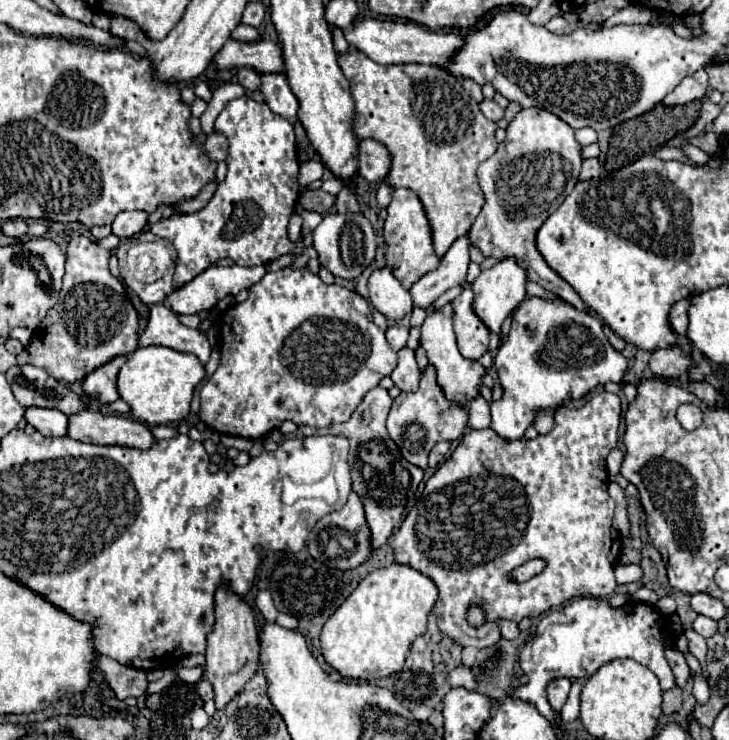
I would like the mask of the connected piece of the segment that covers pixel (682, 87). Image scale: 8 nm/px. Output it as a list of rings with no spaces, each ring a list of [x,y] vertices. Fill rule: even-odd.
[[[699,70],[691,76],[687,76],[673,92],[669,92],[663,98],[663,106],[679,106],[679,104],[689,104],[693,100],[703,98],[707,92],[707,72]]]

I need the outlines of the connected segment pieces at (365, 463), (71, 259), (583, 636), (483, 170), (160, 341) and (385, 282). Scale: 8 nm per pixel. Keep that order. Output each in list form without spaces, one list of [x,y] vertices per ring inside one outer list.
[[[375,386],[365,394],[349,422],[341,422],[337,426],[327,426],[327,428],[311,428],[311,426],[299,426],[299,432],[303,436],[313,436],[313,434],[339,434],[345,436],[351,446],[353,446],[353,460],[349,460],[351,466],[351,478],[353,478],[353,490],[363,498],[365,504],[365,518],[371,528],[371,546],[377,550],[387,538],[391,536],[393,528],[401,522],[407,506],[409,494],[415,494],[417,486],[423,480],[423,470],[417,466],[411,466],[403,456],[399,458],[399,448],[397,444],[389,438],[385,420],[389,414],[393,400],[389,392],[381,386]]]
[[[112,233],[99,242],[91,242],[85,236],[75,236],[69,242],[59,300],[33,332],[29,346],[17,356],[19,364],[41,366],[53,378],[73,384],[113,356],[131,354],[137,348],[137,312],[123,284],[113,278],[107,268],[111,250],[117,248],[119,242]]]
[[[575,598],[563,608],[545,614],[537,626],[535,638],[521,650],[519,664],[529,678],[529,684],[517,688],[515,696],[533,702],[537,710],[553,722],[553,710],[547,700],[547,686],[551,680],[591,678],[601,666],[623,658],[633,658],[647,666],[659,678],[663,692],[667,692],[673,688],[675,678],[665,658],[665,648],[673,642],[671,616],[663,614],[655,606],[631,600],[613,608],[605,598]]]
[[[541,108],[521,110],[507,128],[507,140],[501,142],[497,152],[477,168],[485,204],[469,230],[469,238],[483,256],[493,256],[497,260],[517,258],[529,280],[551,290],[577,310],[595,314],[585,306],[579,294],[547,266],[535,246],[535,234],[541,224],[561,206],[579,182],[581,162],[581,144],[575,140],[573,128],[567,122]]]
[[[163,304],[151,306],[149,322],[139,338],[139,346],[169,346],[179,352],[191,352],[195,354],[203,364],[207,364],[211,346],[207,342],[207,336],[199,330],[187,328],[177,320],[177,316]]]
[[[385,266],[383,270],[375,270],[369,278],[369,302],[375,310],[379,310],[385,318],[399,322],[405,314],[413,310],[413,298],[409,290],[405,290],[399,280]]]

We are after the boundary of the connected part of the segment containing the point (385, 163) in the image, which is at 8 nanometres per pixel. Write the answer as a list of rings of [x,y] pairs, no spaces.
[[[359,140],[359,176],[367,182],[385,180],[391,170],[391,154],[377,140]]]

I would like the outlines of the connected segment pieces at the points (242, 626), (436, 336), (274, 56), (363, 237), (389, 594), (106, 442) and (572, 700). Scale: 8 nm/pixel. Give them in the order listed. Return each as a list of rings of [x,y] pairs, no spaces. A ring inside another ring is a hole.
[[[225,584],[215,590],[215,624],[213,630],[207,634],[205,658],[205,678],[215,688],[217,710],[225,708],[227,702],[243,690],[243,686],[253,678],[259,668],[259,642],[253,610],[239,594],[235,594]]]
[[[447,304],[441,310],[429,312],[429,316],[425,318],[423,326],[421,326],[421,346],[427,352],[429,364],[437,370],[437,384],[441,386],[441,390],[445,392],[445,398],[449,398],[449,402],[453,404],[469,404],[473,398],[479,396],[479,388],[483,384],[483,376],[485,376],[485,368],[479,362],[471,362],[465,360],[455,344],[455,334],[453,334],[453,320],[451,320],[451,304]]]
[[[229,40],[221,52],[213,58],[217,68],[255,68],[261,74],[267,72],[285,72],[283,48],[273,40],[255,40],[255,42],[237,42]]]
[[[325,214],[321,224],[313,230],[313,248],[319,254],[319,262],[335,276],[345,280],[357,280],[361,272],[371,264],[377,250],[377,236],[371,222],[363,214]]]
[[[393,562],[391,566],[377,568],[371,574],[367,574],[359,586],[351,592],[351,596],[339,606],[339,610],[325,622],[321,632],[321,650],[327,660],[341,676],[359,678],[359,680],[375,680],[381,676],[389,676],[393,672],[399,672],[405,662],[405,654],[411,648],[411,642],[417,636],[423,636],[427,630],[427,618],[437,602],[437,586],[435,582],[421,574],[419,570],[413,570],[411,566]]]
[[[77,412],[69,416],[67,436],[99,446],[131,446],[147,450],[155,438],[149,428],[131,416],[103,416],[101,412]]]
[[[573,682],[569,698],[561,710],[561,718],[563,722],[575,722],[579,718],[579,694],[581,694],[581,684]]]

